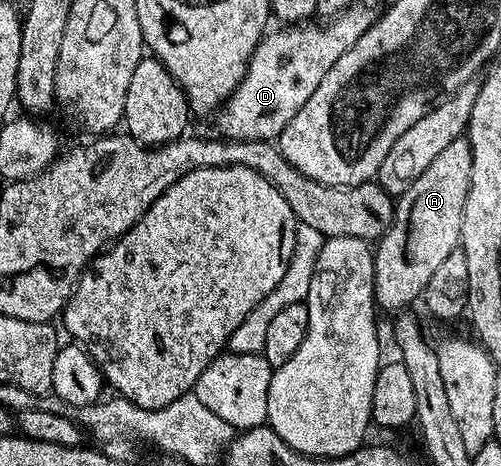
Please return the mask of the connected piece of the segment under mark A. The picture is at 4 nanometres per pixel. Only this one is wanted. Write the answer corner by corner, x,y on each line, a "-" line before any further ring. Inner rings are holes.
468,137
456,138
396,199
395,213
385,235
375,246
373,292
382,311
400,311
429,285
431,276
461,241
461,221
473,171

